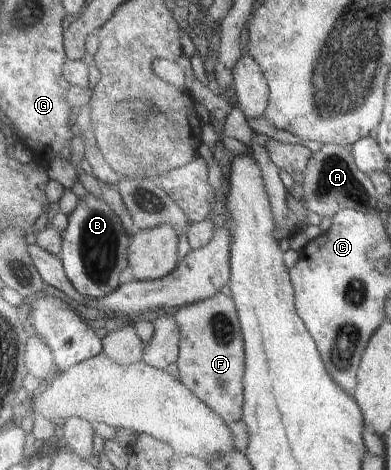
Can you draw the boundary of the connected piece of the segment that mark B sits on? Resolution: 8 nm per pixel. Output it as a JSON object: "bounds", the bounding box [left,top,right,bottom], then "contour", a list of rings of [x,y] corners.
{"bounds":[58,194,130,299],"contour":[[[87,194],[79,198],[75,212],[69,214],[68,226],[61,234],[62,254],[58,258],[63,260],[67,277],[79,294],[99,299],[122,286],[119,276],[130,267],[130,232],[123,226],[115,208],[101,195]]]}

